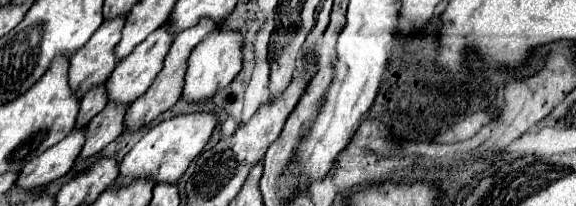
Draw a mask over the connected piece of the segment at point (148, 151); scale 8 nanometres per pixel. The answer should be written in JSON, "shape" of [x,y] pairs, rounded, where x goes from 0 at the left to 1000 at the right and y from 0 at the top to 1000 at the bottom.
{"shape":[[[335,544],[335,553],[311,553],[293,583],[283,583],[269,621],[262,621],[214,767],[207,883],[227,883],[241,854],[262,854],[269,883],[307,883],[332,777],[356,718],[363,689],[373,612],[377,563],[366,544]]]}

